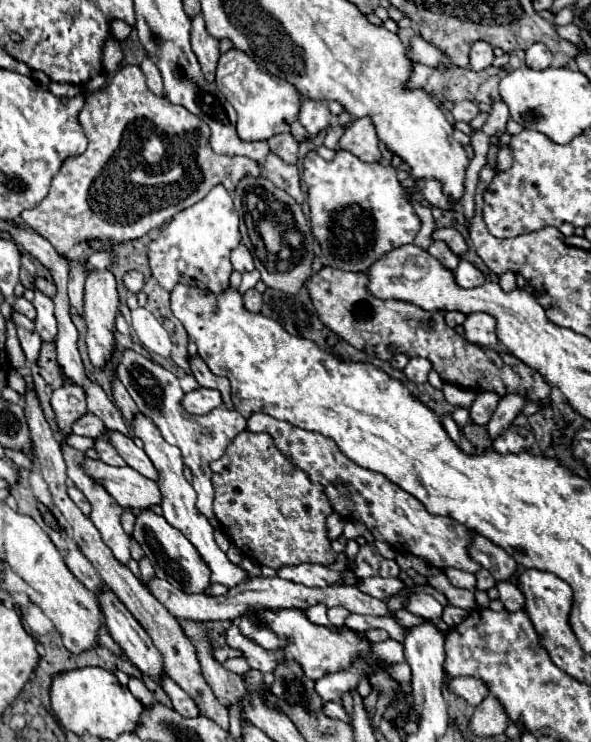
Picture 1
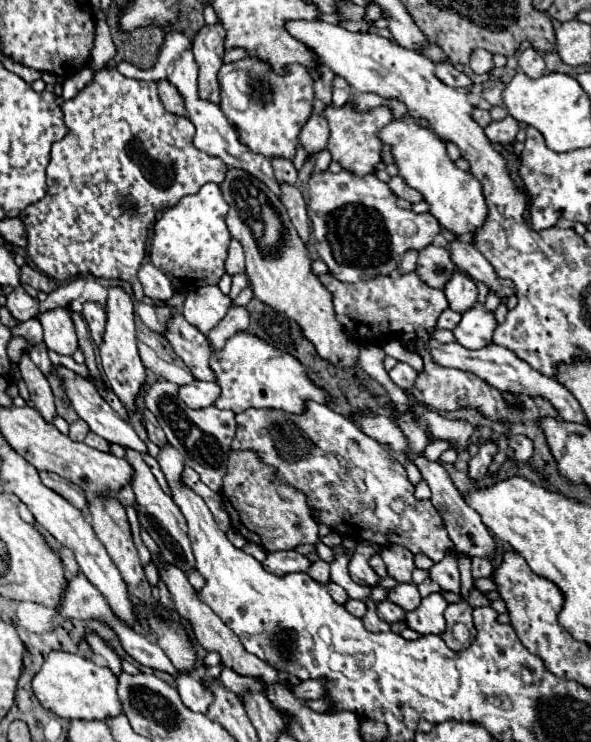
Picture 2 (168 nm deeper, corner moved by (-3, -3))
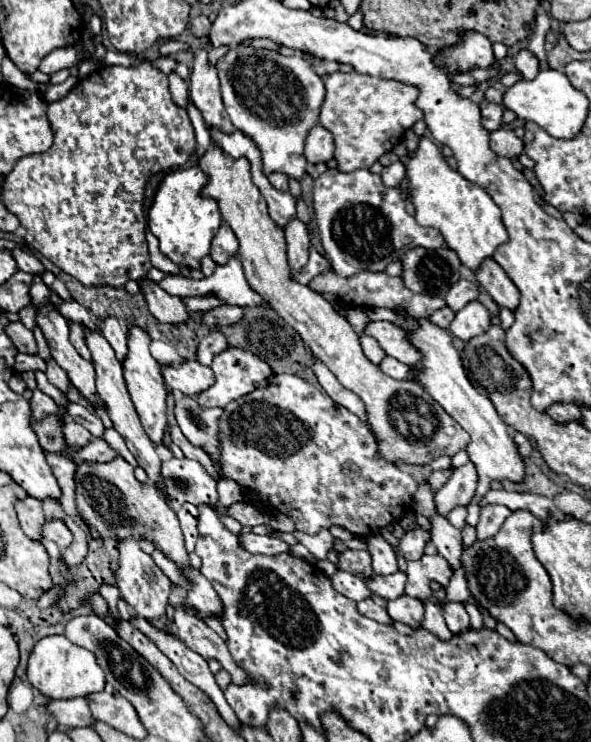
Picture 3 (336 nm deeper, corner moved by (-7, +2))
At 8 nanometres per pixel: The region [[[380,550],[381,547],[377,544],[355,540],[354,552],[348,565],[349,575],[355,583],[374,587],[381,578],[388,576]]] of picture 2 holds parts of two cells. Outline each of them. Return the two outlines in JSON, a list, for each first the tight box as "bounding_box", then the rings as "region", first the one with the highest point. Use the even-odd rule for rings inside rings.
[{"bounding_box":[348,540,381,587],"region":[[[355,540],[354,552],[349,559],[348,572],[360,586],[374,587],[380,582],[379,576],[369,566],[369,554],[380,553],[381,547],[367,541]]]},{"bounding_box":[368,553,388,579],"region":[[[380,553],[369,554],[368,563],[369,566],[373,568],[373,571],[377,574],[377,576],[379,576],[379,579],[388,576],[386,564],[384,564]]]}]

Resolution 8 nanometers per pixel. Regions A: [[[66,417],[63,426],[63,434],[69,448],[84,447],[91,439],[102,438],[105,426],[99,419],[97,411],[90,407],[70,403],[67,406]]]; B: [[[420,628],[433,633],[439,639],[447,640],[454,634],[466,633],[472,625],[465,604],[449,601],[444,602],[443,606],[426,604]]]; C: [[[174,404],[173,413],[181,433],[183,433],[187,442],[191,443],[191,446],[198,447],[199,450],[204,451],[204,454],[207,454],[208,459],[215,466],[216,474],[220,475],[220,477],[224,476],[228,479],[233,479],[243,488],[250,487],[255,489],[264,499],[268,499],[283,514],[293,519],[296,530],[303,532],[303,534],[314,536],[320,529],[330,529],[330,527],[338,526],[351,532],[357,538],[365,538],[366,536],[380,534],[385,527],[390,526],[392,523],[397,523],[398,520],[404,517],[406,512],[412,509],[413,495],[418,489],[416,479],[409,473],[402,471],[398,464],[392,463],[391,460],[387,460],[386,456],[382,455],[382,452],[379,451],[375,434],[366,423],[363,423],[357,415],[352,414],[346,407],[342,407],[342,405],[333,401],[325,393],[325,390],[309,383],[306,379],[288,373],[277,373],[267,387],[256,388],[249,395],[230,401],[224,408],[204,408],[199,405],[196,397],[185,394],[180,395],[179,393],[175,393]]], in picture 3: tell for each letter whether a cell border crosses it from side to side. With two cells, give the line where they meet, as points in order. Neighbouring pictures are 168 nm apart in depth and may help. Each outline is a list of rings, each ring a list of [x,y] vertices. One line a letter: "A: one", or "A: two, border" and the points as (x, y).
A: two, border (68, 420), (78, 422), (93, 438)
B: two, border (443, 606), (441, 608), (443, 620), (453, 634)
C: two, border (224, 408), (220, 420), (221, 432), (218, 435), (221, 441), (219, 466), (223, 475)

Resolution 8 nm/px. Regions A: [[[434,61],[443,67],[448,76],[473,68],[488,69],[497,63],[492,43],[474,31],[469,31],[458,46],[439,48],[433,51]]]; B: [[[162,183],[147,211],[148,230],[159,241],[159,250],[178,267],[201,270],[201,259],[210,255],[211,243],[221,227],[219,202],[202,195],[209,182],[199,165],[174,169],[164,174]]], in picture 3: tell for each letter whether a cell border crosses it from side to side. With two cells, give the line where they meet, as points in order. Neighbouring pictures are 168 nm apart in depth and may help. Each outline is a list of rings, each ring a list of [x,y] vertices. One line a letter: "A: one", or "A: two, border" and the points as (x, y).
A: one
B: one

